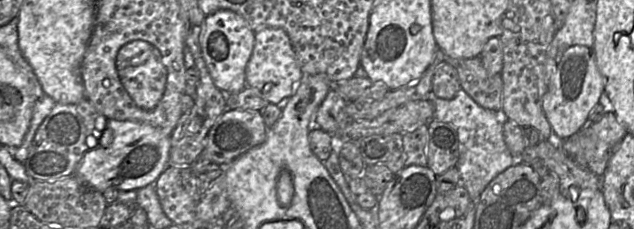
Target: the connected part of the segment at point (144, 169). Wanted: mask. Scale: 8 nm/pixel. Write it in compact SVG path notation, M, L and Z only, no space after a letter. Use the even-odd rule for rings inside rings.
M106 119L95 126L92 142L101 135L102 130L109 130L112 143L108 147L95 146L82 158L75 175L92 188L103 192L109 187L119 191L136 190L153 184L169 165L171 140L160 129L150 124L130 120Z

